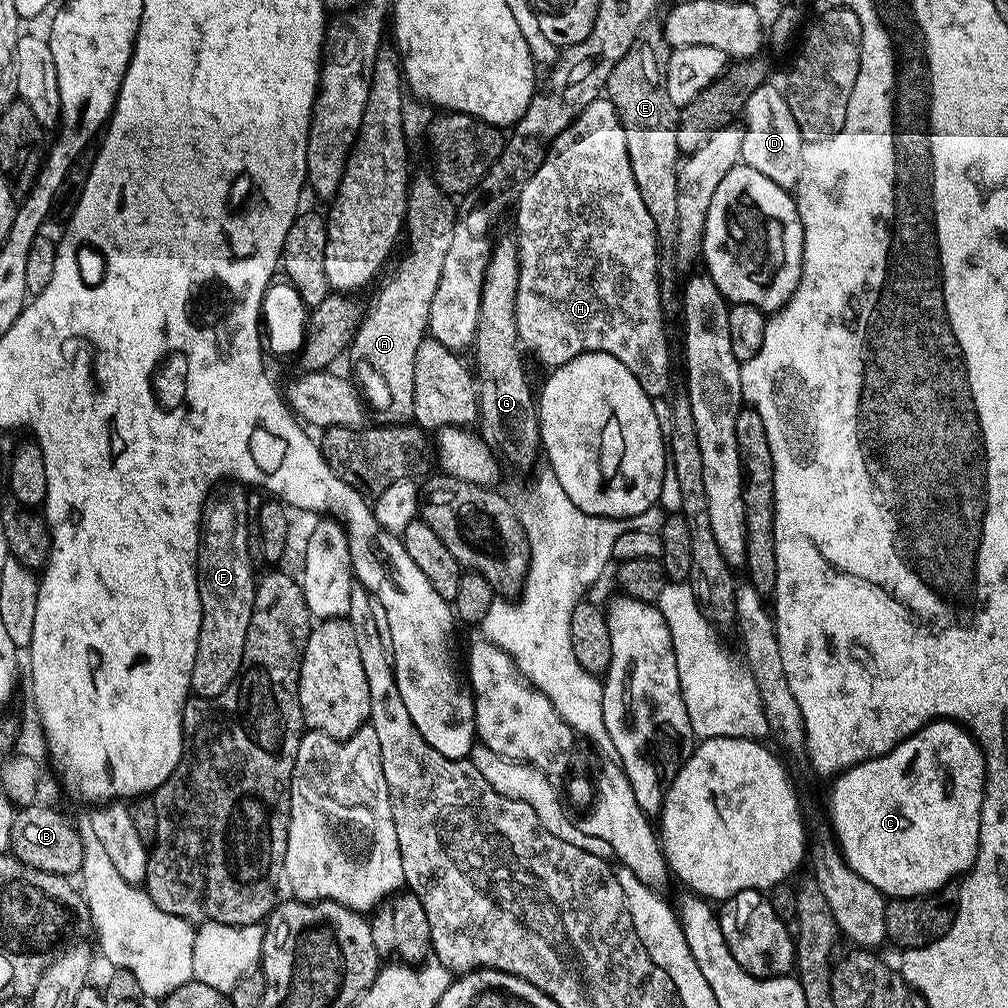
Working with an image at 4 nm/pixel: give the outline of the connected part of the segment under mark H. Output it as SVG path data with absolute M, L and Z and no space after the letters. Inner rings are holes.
M601 98L590 102L590 106L586 106L586 110L582 110L582 114L573 124L569 126L565 132L558 134L558 138L548 147L546 158L542 162L542 166L538 166L536 173L530 179L523 181L518 188L518 196L520 192L520 201L516 204L516 232L514 231L514 239L516 241L516 249L520 252L520 273L518 274L518 290L516 291L516 329L520 335L520 343L525 349L528 348L541 360L542 363L548 364L549 369L561 368L566 362L570 362L575 356L581 356L583 352L605 352L614 358L618 358L618 362L622 362L622 366L626 366L626 370L630 370L630 374L634 374L634 378L638 378L638 386L642 386L642 390L646 390L646 394L653 398L659 398L668 388L668 379L672 376L672 356L668 353L668 340L664 334L664 314L665 307L660 303L660 253L658 251L658 241L656 238L656 227L654 226L654 218L650 218L650 210L646 210L646 202L642 202L642 194L638 194L638 184L634 182L634 172L630 170L630 160L626 154L626 136L620 125L618 114L614 110L611 100Z

